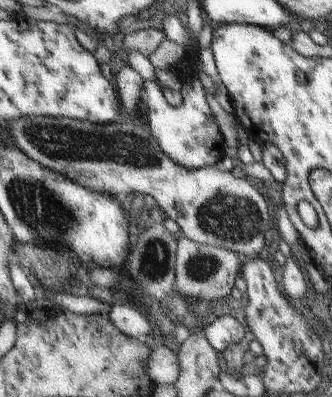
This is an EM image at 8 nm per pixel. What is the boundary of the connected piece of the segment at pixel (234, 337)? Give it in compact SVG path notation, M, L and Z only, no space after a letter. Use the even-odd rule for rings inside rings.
M232 316L214 317L204 328L204 334L209 343L222 352L237 345L245 337L245 327Z

